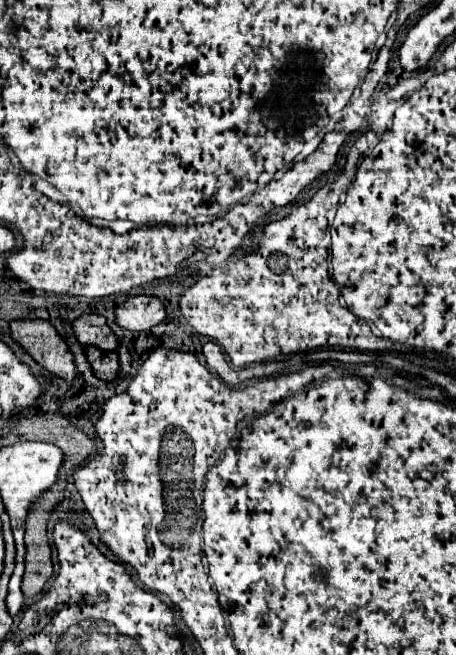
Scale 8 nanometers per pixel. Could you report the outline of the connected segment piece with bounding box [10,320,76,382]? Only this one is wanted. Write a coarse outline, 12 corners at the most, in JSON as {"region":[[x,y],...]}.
{"region":[[14,320],[10,336],[50,374],[72,382],[74,358],[46,320]]}

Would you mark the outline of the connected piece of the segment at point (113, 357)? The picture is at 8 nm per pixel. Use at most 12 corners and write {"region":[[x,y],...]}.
{"region":[[84,346],[88,364],[100,380],[114,380],[118,354]]}

